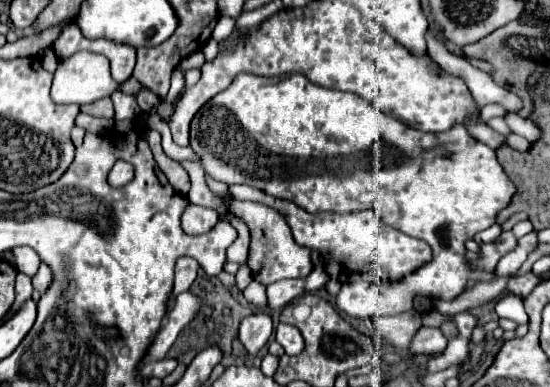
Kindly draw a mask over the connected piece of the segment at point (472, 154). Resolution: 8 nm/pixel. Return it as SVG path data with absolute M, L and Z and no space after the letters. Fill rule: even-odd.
M240 73L228 89L206 101L194 115L190 123L190 147L200 159L206 175L216 181L226 185L242 183L256 187L272 197L288 199L308 213L352 213L372 207L378 211L382 221L386 221L386 225L410 237L422 239L434 249L432 261L400 281L355 281L342 284L336 305L339 311L349 316L398 315L412 309L414 295L448 301L458 297L472 279L494 279L494 273L468 269L464 259L464 243L478 231L484 231L496 223L496 215L512 201L516 185L504 173L494 149L476 141L463 125L456 124L440 133L425 133L404 125L398 119L382 115L366 99L354 93L318 87L300 73L290 73L286 77L256 77ZM334 159L348 159L350 171L334 171ZM312 167L320 173L312 175Z

